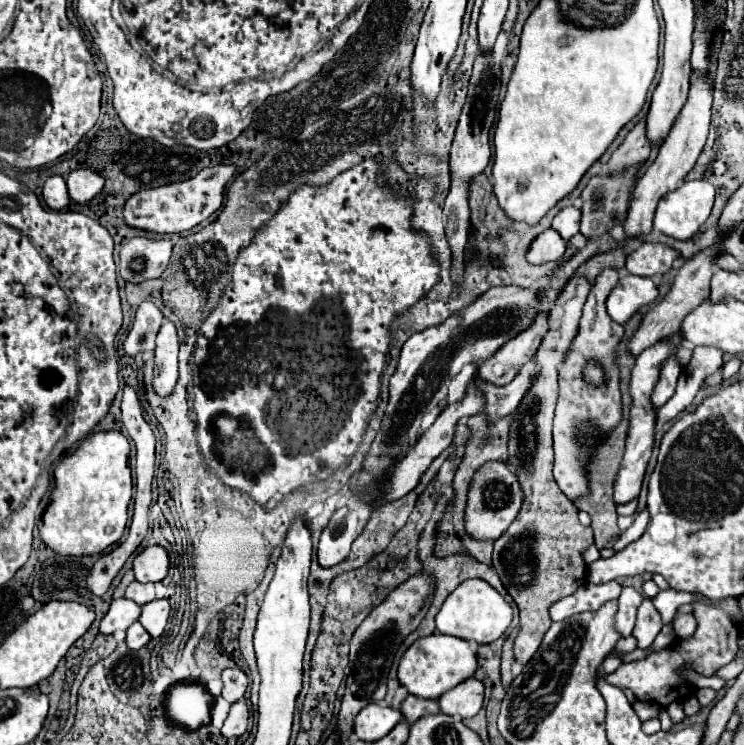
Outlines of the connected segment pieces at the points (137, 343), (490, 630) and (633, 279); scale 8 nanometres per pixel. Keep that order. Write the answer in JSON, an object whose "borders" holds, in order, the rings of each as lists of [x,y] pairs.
{"borders":[[[[142,302],[136,310],[132,330],[128,332],[124,340],[124,352],[128,356],[136,356],[138,352],[154,350],[154,340],[156,340],[162,320],[164,316],[158,310],[158,306],[154,306],[152,302]]],[[[480,578],[464,580],[442,604],[436,614],[436,628],[440,634],[458,636],[464,640],[474,640],[478,644],[490,644],[498,640],[512,622],[510,604],[486,582]]],[[[624,274],[606,300],[608,316],[624,326],[640,308],[650,306],[656,296],[658,288],[650,278]]]]}

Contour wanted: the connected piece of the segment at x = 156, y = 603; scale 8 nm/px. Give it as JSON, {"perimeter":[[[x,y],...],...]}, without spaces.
{"perimeter":[[[152,600],[150,604],[142,606],[142,614],[140,614],[140,622],[142,626],[148,630],[148,634],[152,638],[158,638],[168,622],[168,614],[170,614],[170,604],[168,600]]]}

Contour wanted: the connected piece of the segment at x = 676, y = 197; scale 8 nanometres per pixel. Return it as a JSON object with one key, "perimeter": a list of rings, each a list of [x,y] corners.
{"perimeter":[[[684,182],[660,200],[654,216],[654,230],[676,240],[690,240],[710,216],[712,204],[714,186],[710,182]]]}

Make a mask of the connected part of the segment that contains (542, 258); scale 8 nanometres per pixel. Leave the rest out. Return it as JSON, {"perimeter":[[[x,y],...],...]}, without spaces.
{"perimeter":[[[552,228],[544,230],[534,244],[530,246],[530,250],[526,252],[526,260],[530,264],[548,264],[548,262],[558,262],[564,256],[566,250],[566,242],[560,238],[560,234]]]}

